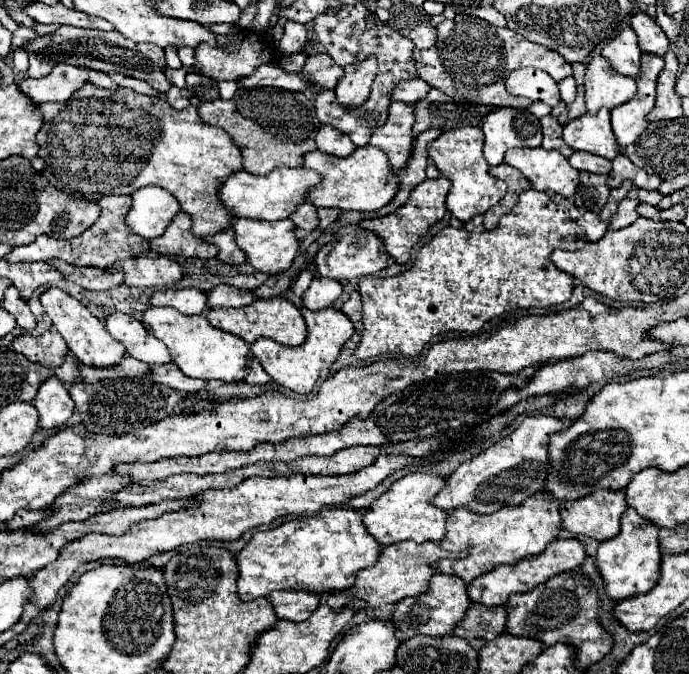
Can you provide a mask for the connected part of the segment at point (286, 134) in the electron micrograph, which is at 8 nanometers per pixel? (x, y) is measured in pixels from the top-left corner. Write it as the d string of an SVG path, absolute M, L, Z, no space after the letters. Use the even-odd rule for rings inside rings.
M274 87L240 89L232 99L216 99L198 107L198 117L224 129L230 139L240 147L244 171L264 175L278 167L300 167L302 155L316 149L314 135L320 121L314 113L314 89L306 91L280 91Z

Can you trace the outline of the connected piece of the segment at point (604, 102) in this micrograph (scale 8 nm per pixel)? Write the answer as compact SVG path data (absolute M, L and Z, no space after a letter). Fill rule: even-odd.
M596 55L588 61L586 69L586 107L588 113L596 113L600 107L618 107L630 101L636 91L636 79L628 79L628 75L620 75L608 67L608 59Z

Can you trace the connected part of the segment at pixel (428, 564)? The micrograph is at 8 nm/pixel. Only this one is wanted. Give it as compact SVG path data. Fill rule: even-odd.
M400 541L394 545L388 545L382 549L380 559L374 567L362 569L356 577L356 583L352 587L352 595L360 597L364 601L364 607L380 607L384 603L396 603L404 597L420 595L428 591L430 579L436 573L432 567L436 561L452 557L450 551L444 551L440 543L428 541L428 543L412 543L412 541Z

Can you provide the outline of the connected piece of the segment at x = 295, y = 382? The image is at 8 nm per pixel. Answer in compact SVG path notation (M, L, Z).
M300 305L300 311L308 325L308 337L302 345L286 347L276 341L270 341L270 339L258 339L250 347L252 347L252 353L258 357L260 365L264 367L264 371L276 383L280 383L300 395L308 395L314 389L314 385L320 377L320 371L330 369L330 365L336 361L342 345L354 335L354 325L342 311L338 311L334 307L320 309L320 311L308 311L306 307Z

